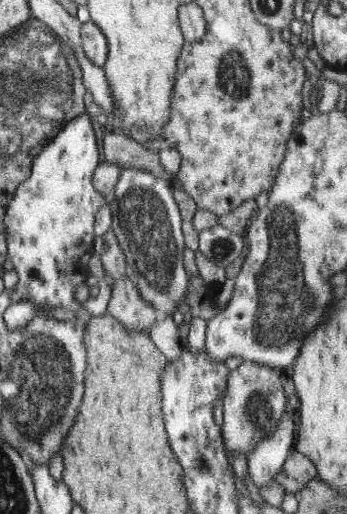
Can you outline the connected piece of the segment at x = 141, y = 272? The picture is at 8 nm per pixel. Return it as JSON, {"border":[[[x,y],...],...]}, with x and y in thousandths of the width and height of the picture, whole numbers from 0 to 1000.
{"border":[[[357,329],[311,395],[326,426],[317,444],[363,498],[372,531],[395,543],[392,562],[403,578],[444,597],[444,609],[461,623],[499,619],[513,588],[536,578],[545,558],[527,510],[524,428],[496,381],[496,358],[427,331]]]}

